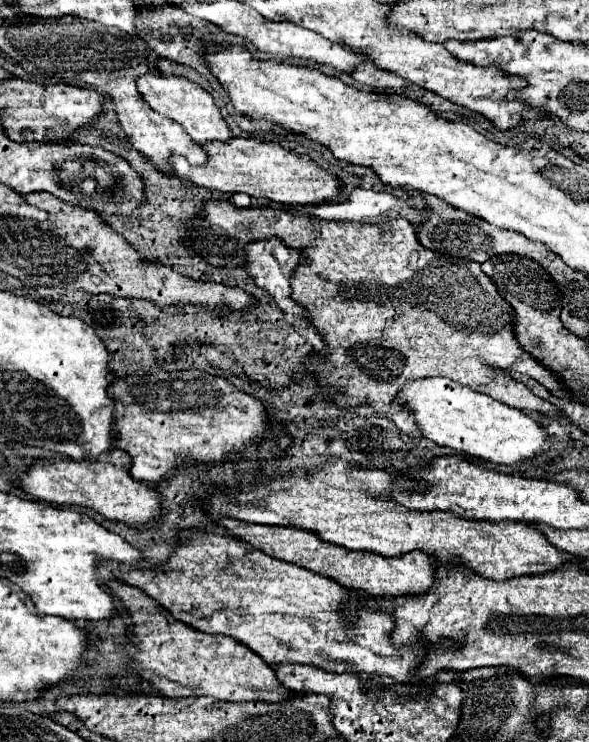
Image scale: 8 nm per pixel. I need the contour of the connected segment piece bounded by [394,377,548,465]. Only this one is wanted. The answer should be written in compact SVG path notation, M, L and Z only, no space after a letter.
M444 377L410 381L396 395L394 405L412 413L422 437L440 447L450 447L468 459L516 465L548 447L548 435L532 417Z

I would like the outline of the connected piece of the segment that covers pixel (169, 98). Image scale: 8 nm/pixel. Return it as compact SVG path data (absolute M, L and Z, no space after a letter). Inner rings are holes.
M146 73L140 75L138 81L138 91L144 97L144 101L160 115L176 121L178 125L182 125L182 129L190 135L192 141L196 143L206 143L206 141L228 141L232 137L226 121L220 115L218 105L214 103L212 95L208 91L204 91L198 83L184 79L184 77L176 77L176 75L162 75L162 73Z

